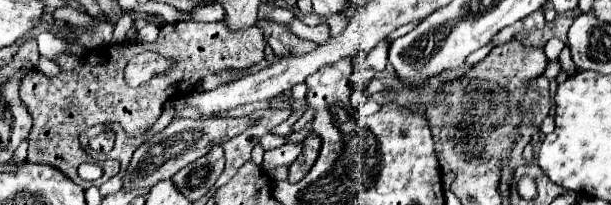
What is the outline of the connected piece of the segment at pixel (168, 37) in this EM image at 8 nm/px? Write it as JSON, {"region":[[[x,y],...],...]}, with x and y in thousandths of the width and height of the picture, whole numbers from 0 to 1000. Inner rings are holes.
{"region":[[[295,102],[282,122],[265,122],[262,171],[252,210],[183,210],[164,239],[137,259],[131,288],[124,278],[95,278],[92,307],[101,327],[101,356],[92,376],[75,376],[65,346],[49,356],[36,385],[33,473],[46,522],[56,620],[49,639],[49,717],[46,717],[46,795],[82,795],[101,824],[121,893],[134,922],[144,902],[167,902],[183,854],[193,844],[196,785],[157,785],[151,776],[131,698],[134,639],[160,600],[196,600],[209,668],[236,659],[262,571],[265,502],[275,483],[291,483],[321,434],[321,415],[347,346],[370,327],[409,327],[432,288],[432,190],[429,141],[396,141],[396,161],[383,161],[383,141],[370,141],[370,112],[324,112],[324,102]],[[232,249],[255,249],[272,288],[282,288],[285,317],[275,337],[275,366],[249,376],[239,415],[213,424],[203,405],[203,327],[216,268]],[[131,795],[157,795],[167,815],[170,854],[157,883],[137,883],[128,854]]]}

